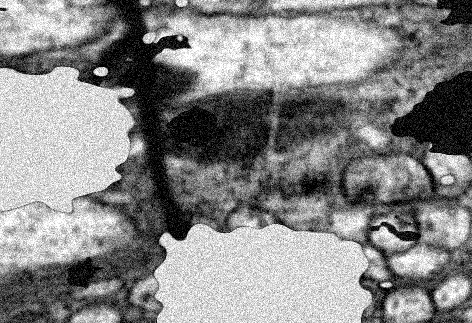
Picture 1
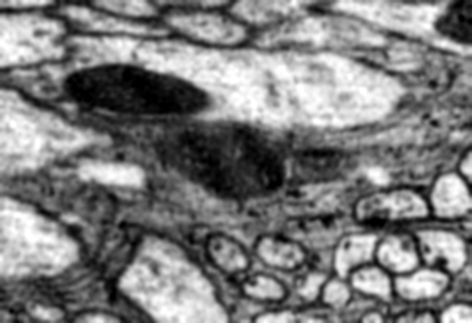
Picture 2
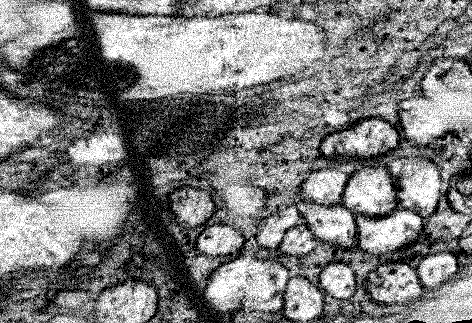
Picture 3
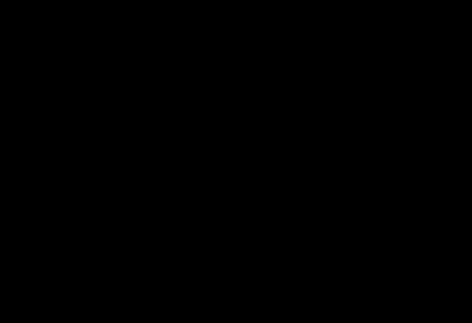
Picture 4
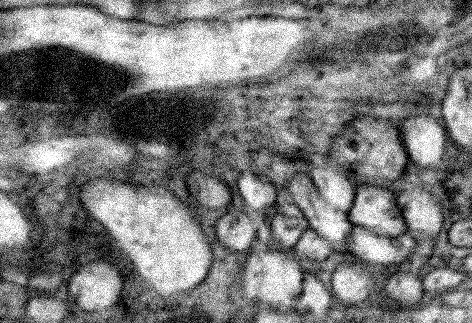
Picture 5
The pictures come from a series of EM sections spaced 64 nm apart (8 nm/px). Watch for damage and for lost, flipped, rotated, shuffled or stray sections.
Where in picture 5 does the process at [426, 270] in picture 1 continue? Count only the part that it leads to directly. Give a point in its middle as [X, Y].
[364, 241]

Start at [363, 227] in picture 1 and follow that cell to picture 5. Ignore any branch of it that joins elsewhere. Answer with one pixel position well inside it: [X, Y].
[336, 189]

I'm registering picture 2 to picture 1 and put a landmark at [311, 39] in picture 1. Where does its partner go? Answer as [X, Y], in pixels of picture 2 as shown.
[335, 79]

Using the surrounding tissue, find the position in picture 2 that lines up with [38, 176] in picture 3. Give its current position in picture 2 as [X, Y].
[42, 192]

